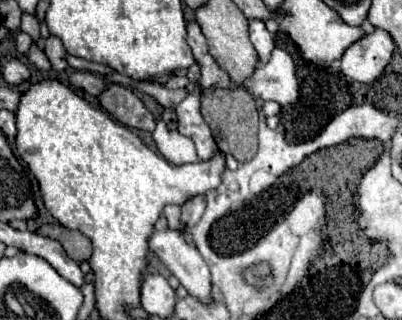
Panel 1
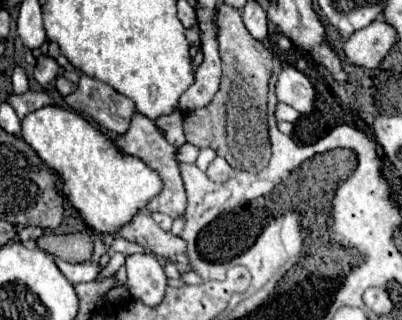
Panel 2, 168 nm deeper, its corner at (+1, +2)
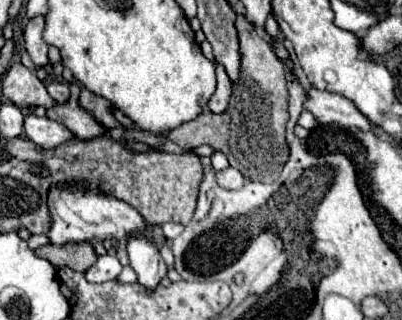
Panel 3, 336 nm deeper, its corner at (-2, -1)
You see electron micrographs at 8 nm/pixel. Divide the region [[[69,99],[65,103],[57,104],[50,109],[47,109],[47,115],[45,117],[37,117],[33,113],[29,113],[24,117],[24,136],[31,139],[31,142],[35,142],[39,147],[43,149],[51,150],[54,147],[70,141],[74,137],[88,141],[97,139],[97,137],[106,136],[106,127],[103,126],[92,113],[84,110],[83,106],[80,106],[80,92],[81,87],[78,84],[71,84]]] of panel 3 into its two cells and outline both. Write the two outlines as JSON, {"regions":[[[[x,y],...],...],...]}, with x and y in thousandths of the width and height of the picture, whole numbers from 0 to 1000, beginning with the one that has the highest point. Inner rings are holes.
{"regions":[[[[189,259],[172,269],[172,309],[162,322],[117,341],[114,366],[162,391],[182,419],[182,431],[219,441],[264,425],[264,397],[241,378],[229,353],[199,331],[201,272]]],[[[72,353],[60,366],[60,425],[77,434],[97,459],[127,469],[134,459],[182,434],[182,419],[162,391],[122,366],[92,366]]]]}

